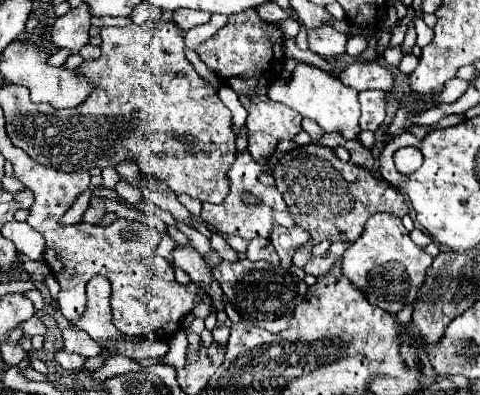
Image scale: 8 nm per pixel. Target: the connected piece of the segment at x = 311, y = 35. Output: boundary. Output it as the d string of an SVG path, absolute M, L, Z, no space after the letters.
M323 25L319 29L307 29L309 49L321 57L339 57L345 53L347 37L339 31L333 31L331 25Z

